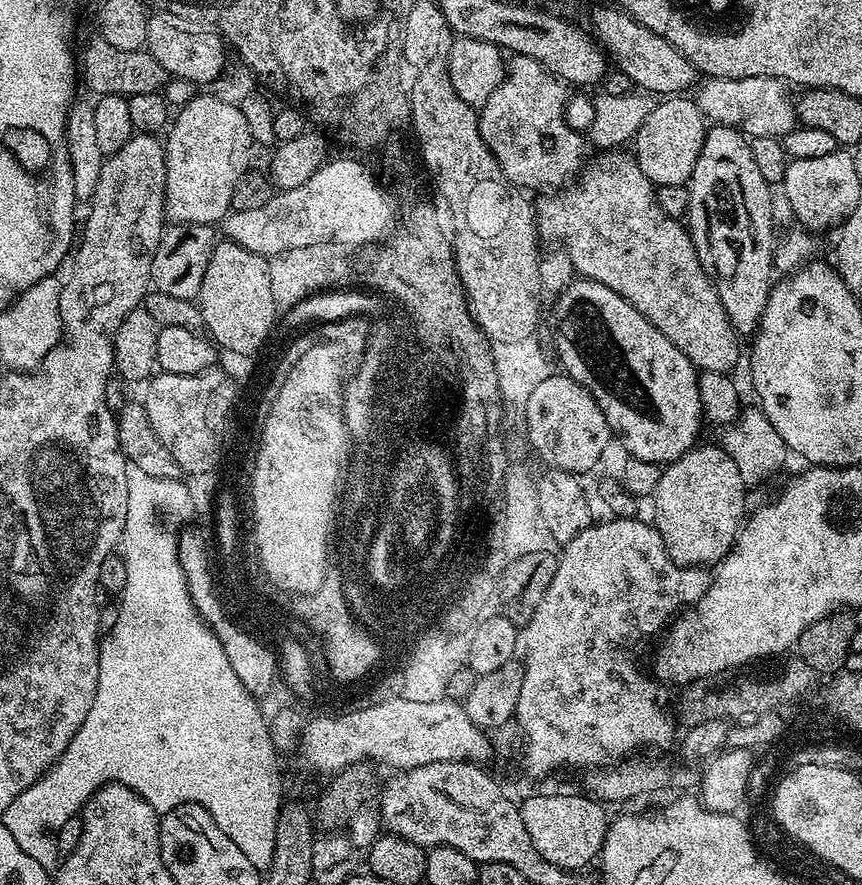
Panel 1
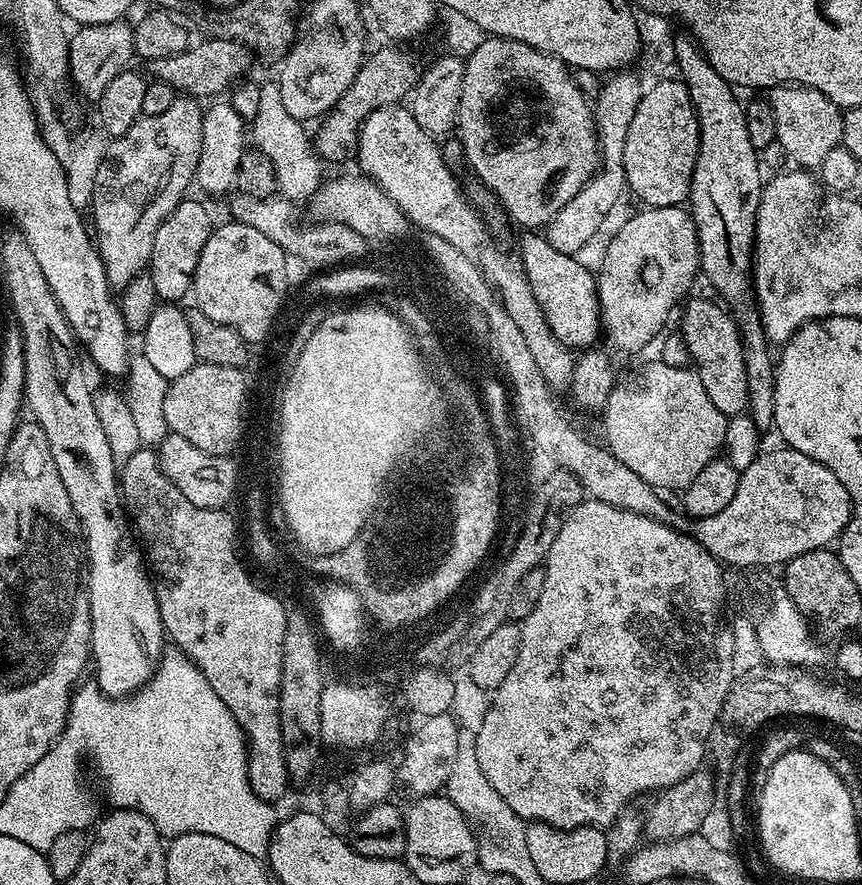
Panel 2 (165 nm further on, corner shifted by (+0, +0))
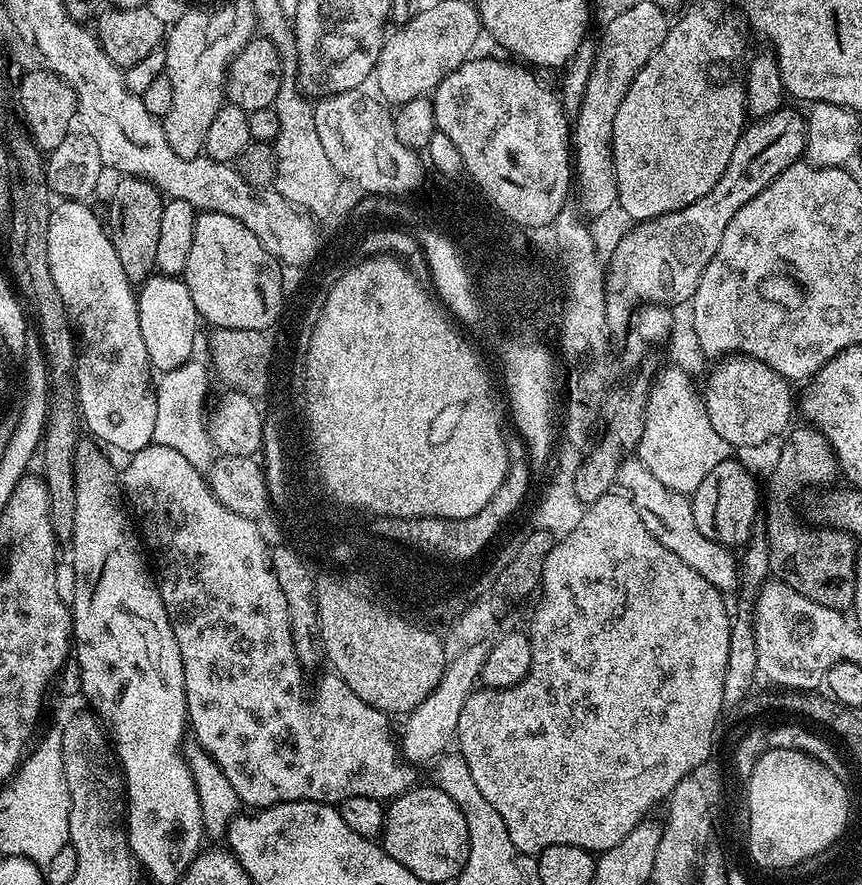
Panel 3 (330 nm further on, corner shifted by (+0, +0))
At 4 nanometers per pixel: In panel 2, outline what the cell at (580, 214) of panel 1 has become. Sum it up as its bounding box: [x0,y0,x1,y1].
[678,299,747,418]

